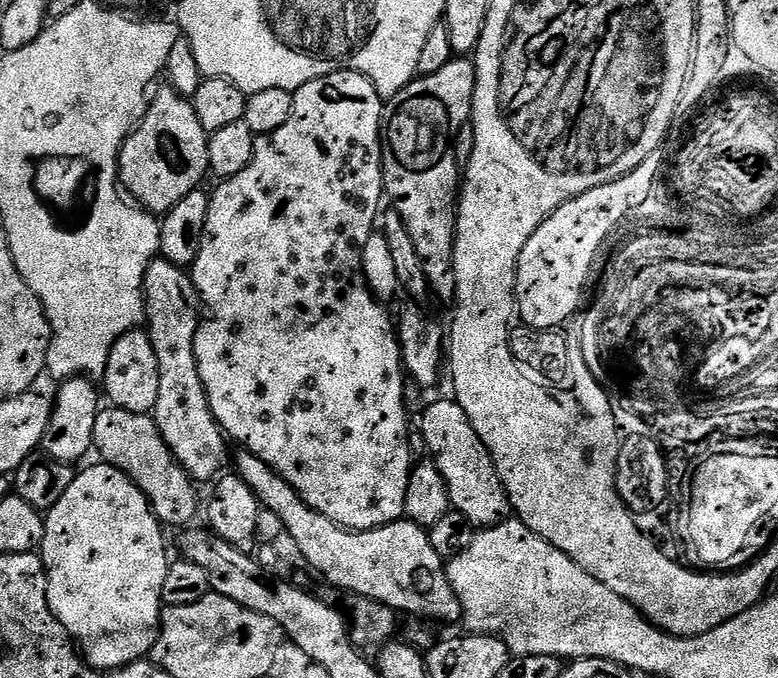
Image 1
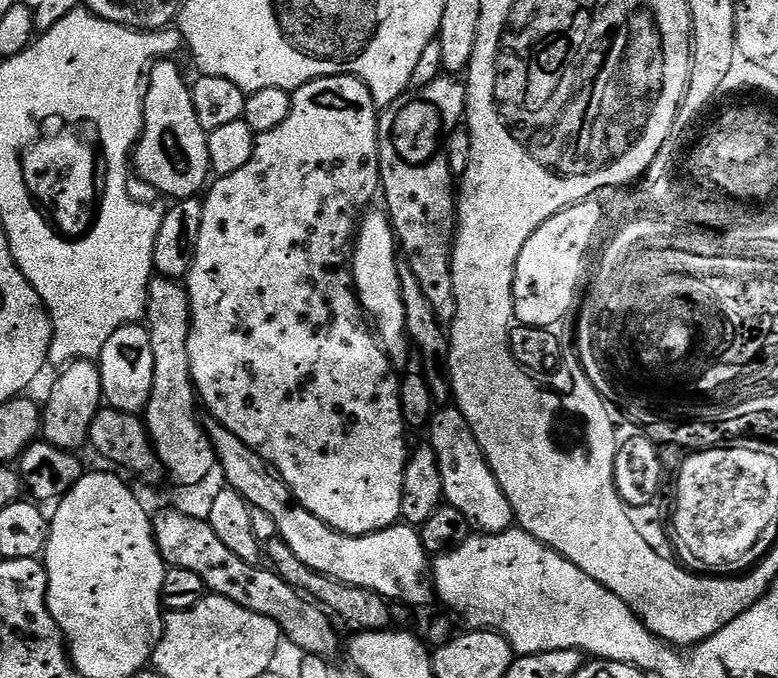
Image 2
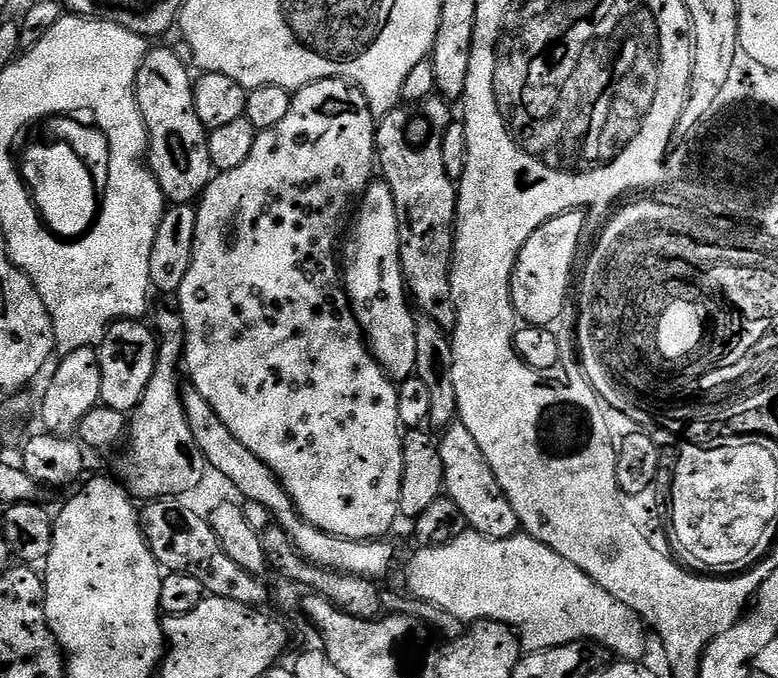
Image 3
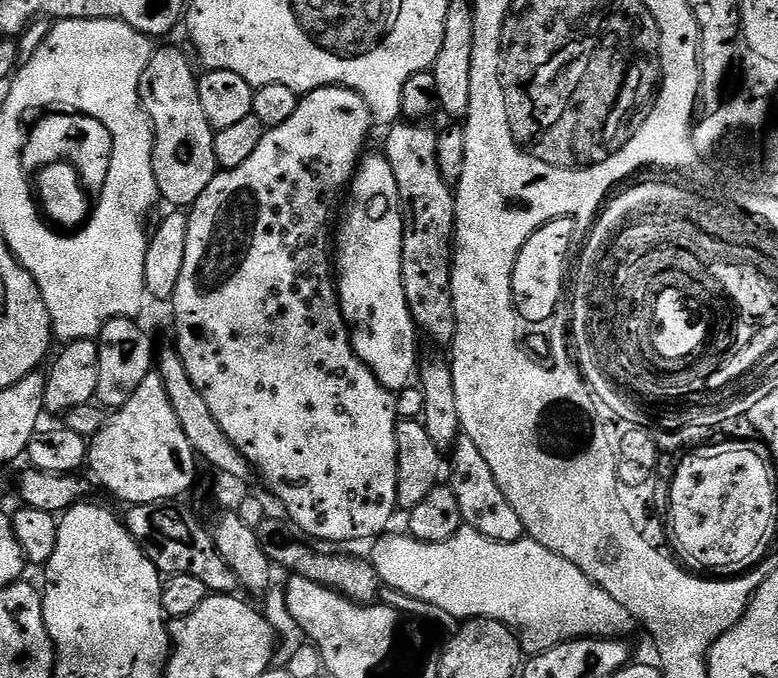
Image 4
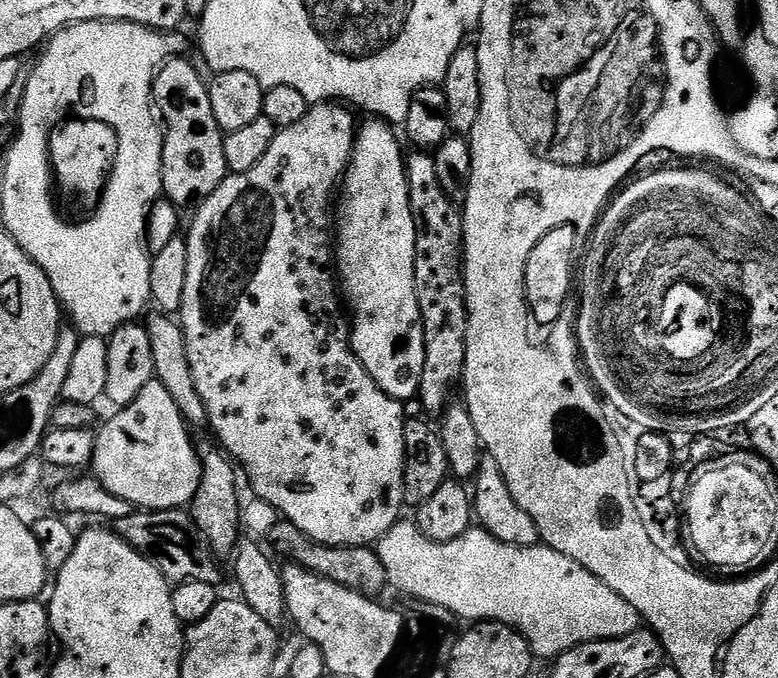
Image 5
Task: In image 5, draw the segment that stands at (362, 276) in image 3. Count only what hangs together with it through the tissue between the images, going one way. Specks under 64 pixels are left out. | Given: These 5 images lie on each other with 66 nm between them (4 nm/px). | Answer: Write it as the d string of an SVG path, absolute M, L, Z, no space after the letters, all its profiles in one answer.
M379 118L365 121L355 133L352 154L342 177L344 193L340 196L336 236L334 232L334 264L340 267L338 284L343 299L345 296L356 311L350 335L353 356L386 395L407 402L418 392L415 383L408 384L408 335L418 324L412 287L416 227L408 205L408 175L405 159L400 158L397 133L392 133L388 129L391 127Z

